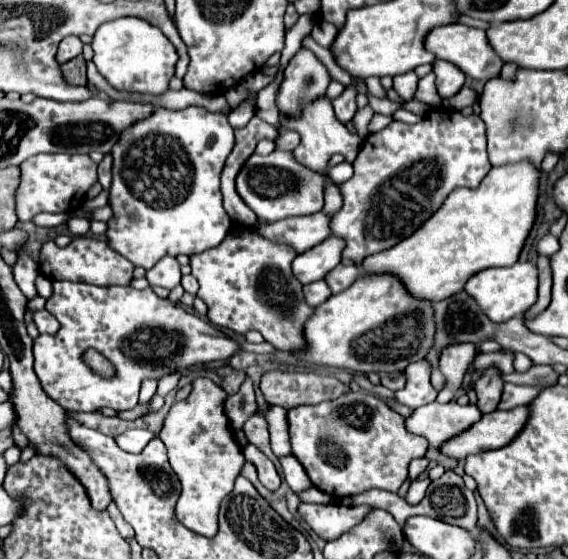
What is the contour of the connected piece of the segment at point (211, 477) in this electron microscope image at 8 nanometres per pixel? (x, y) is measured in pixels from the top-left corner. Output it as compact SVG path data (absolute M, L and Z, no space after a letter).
M205 376L195 378L189 398L171 406L163 430L159 432L159 438L169 452L169 464L183 486L175 510L177 520L203 536L217 534L219 504L233 490L233 482L245 462L243 450L235 442L233 430L229 428L229 420L223 412L225 398L227 394L221 386L213 384Z

